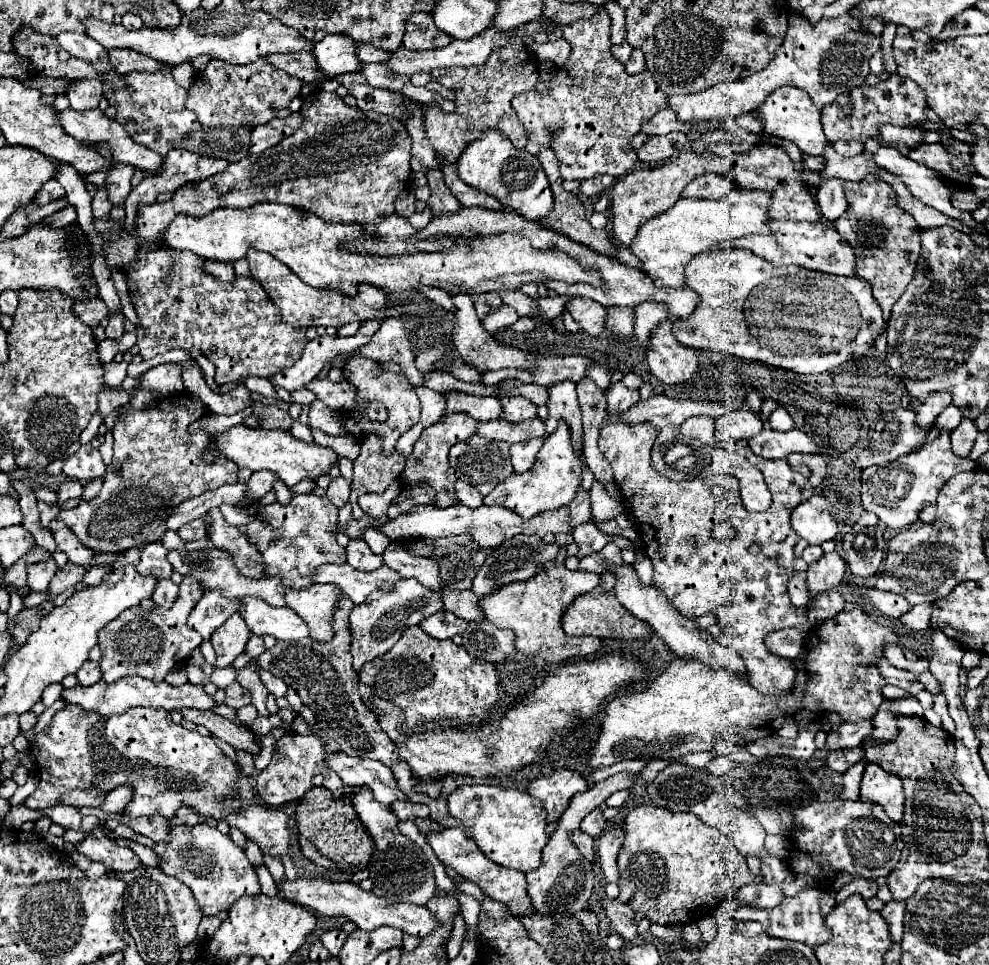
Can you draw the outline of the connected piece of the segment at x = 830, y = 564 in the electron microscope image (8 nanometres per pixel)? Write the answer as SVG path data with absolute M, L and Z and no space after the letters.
M826 553L820 561L812 563L806 571L806 585L808 585L808 603L806 609L812 607L816 597L828 589L838 589L844 579L844 559L840 553Z

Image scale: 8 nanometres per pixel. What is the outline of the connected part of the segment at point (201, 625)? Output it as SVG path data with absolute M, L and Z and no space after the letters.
M216 589L206 591L188 615L188 627L198 631L202 639L208 641L210 635L238 609L238 605L238 599L224 599Z

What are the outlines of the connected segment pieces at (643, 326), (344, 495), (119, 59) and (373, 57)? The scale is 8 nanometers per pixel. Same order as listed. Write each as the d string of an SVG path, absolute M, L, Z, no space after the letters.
M644 302L635 308L634 335L646 353L650 349L652 329L662 321L666 321L666 317L668 317L668 309L664 309L662 303Z
M338 475L336 479L330 481L330 487L328 487L328 499L336 505L336 507L342 507L346 501L348 501L348 495L350 495L350 483Z
M110 49L108 55L110 55L114 69L122 75L128 75L132 71L156 73L156 71L162 69L160 61L156 61L152 57L144 57L142 53L136 53L136 51L130 51L130 49Z
M356 41L356 57L360 57L360 61L364 63L382 63L390 57L390 53L384 53L382 49L376 49L374 45Z

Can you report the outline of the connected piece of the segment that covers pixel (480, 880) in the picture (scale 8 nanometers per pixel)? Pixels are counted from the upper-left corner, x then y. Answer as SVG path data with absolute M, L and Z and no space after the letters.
M460 825L460 827L454 827L454 829L444 829L442 833L428 833L426 835L426 841L432 845L436 857L452 867L456 873L464 875L468 881L476 883L490 899L494 901L500 901L504 903L510 913L522 917L522 915L532 915L534 909L532 909L532 901L528 901L528 893L526 893L526 877L524 873L518 873L518 871L510 871L510 869L504 869L500 865L496 865L494 861L488 861L488 857L484 857L484 853L480 853L480 847L472 841L472 837L466 835L466 829Z

